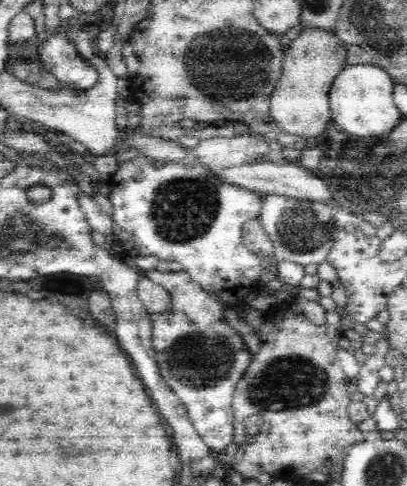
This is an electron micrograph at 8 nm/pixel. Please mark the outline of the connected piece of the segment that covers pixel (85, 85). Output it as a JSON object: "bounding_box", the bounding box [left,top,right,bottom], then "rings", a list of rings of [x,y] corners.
{"bounding_box":[39,34,98,90],"rings":[[[52,34],[42,45],[39,62],[59,81],[75,89],[90,90],[98,82],[98,73],[85,61],[64,34]]]}

